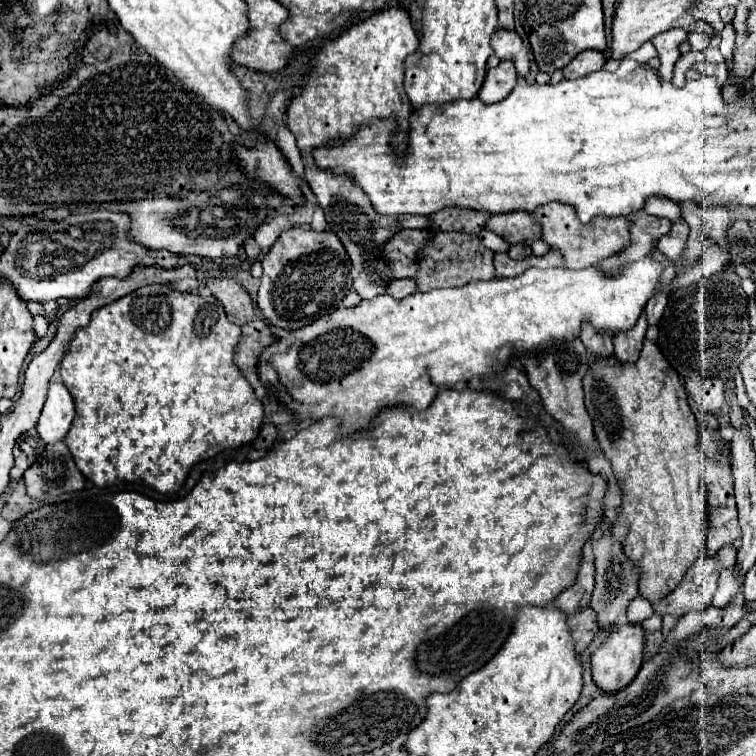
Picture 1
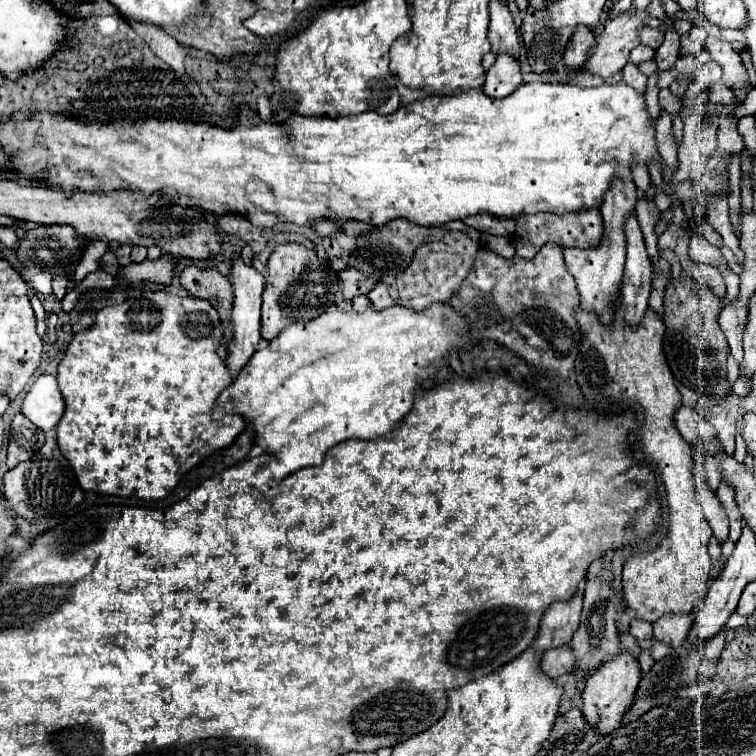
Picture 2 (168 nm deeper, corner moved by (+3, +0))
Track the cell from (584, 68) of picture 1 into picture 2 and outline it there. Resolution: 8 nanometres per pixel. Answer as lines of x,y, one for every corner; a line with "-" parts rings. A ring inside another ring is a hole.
587,26
575,28
575,32
573,32
573,36
565,48
565,54
563,54
565,64
569,68
581,68
587,60
589,48
593,46
593,40
595,40
595,34

